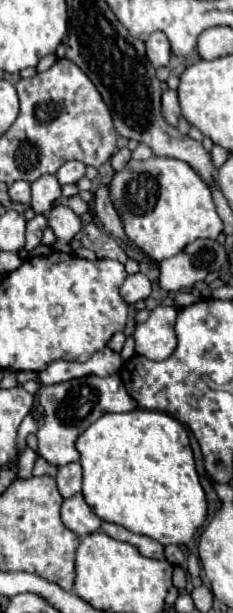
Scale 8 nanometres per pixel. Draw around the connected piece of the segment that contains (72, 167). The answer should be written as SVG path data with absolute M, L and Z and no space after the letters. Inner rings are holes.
M66 161L58 171L56 171L56 179L60 181L60 185L68 185L68 183L78 183L84 177L84 169L86 165L80 161Z

